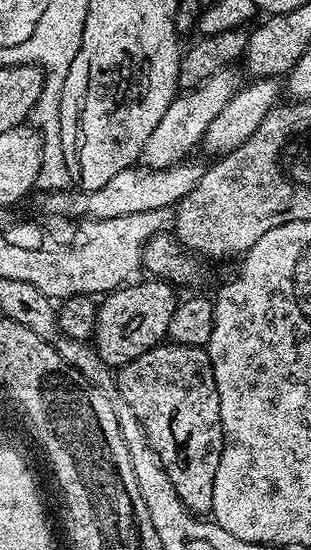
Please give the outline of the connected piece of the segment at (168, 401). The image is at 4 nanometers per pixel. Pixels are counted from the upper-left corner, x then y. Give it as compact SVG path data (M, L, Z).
M161 342L146 353L119 367L116 372L116 389L121 403L132 406L132 414L140 418L144 434L156 450L162 468L172 478L176 494L184 506L195 514L206 514L212 506L212 486L216 482L216 466L220 466L222 453L222 423L220 422L220 394L216 390L216 378L210 365L210 354L197 344Z

